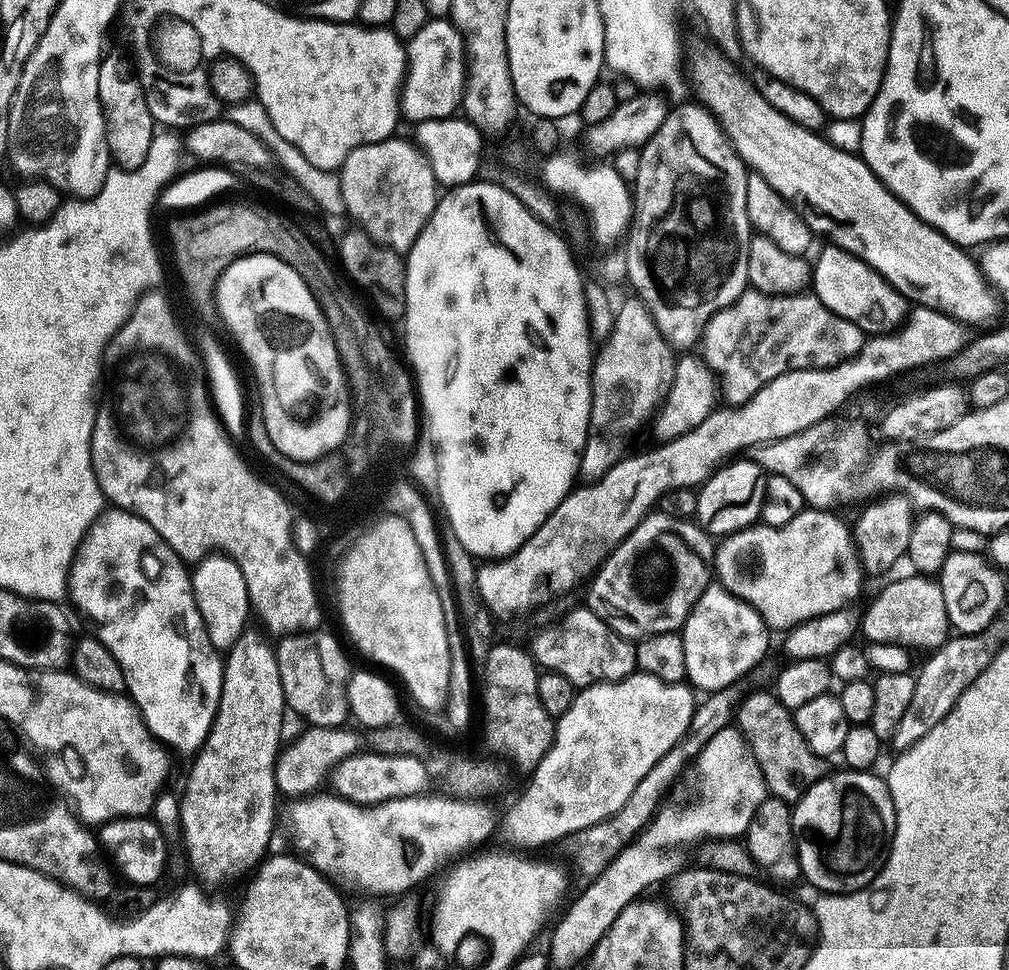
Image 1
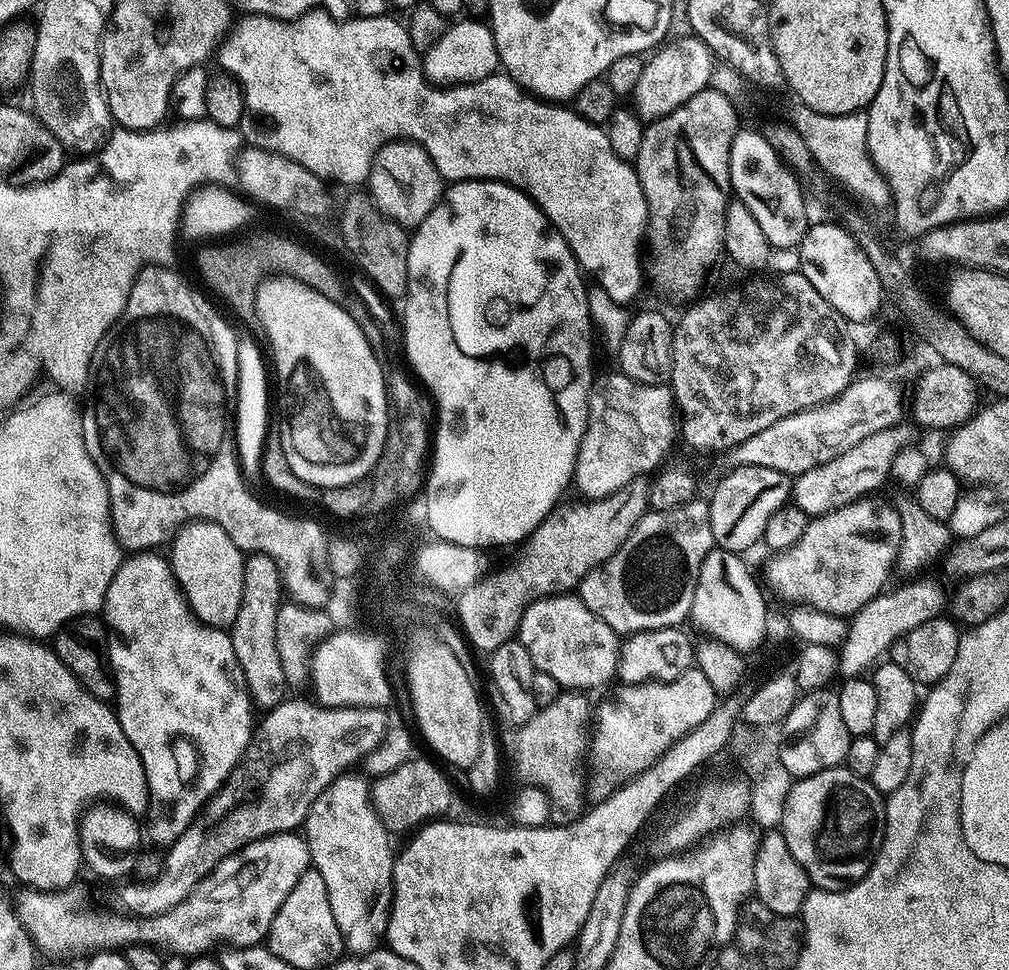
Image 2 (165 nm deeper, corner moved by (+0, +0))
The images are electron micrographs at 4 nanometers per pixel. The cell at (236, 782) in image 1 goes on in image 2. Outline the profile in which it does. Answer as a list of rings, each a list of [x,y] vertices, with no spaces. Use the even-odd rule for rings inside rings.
[[[261,552],[244,557],[242,578],[242,606],[238,606],[238,618],[234,618],[230,629],[234,654],[238,654],[238,666],[246,678],[248,697],[257,709],[267,710],[278,706],[289,691],[286,674],[282,674],[282,658],[278,658],[278,610],[282,603],[280,571],[274,558]]]

